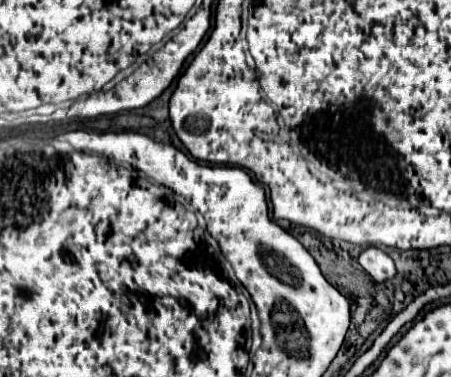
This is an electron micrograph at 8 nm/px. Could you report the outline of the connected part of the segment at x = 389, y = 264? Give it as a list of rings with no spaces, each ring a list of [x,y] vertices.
[[[371,246],[371,248],[367,248],[367,250],[361,252],[359,264],[363,266],[363,270],[375,282],[385,282],[385,280],[391,280],[395,276],[395,264],[393,264],[393,260],[385,252],[381,252],[379,248],[375,248],[375,246]]]

